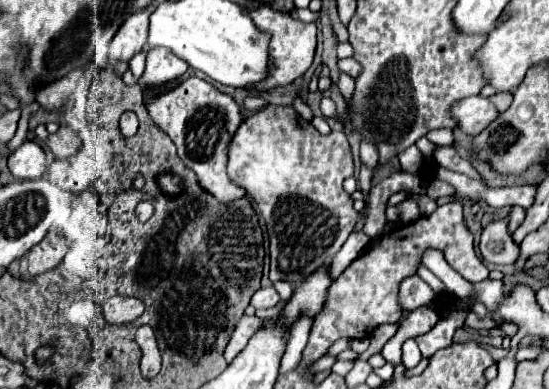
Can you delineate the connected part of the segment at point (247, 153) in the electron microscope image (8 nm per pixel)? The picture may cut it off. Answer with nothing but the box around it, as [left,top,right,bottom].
[228,105,428,285]

